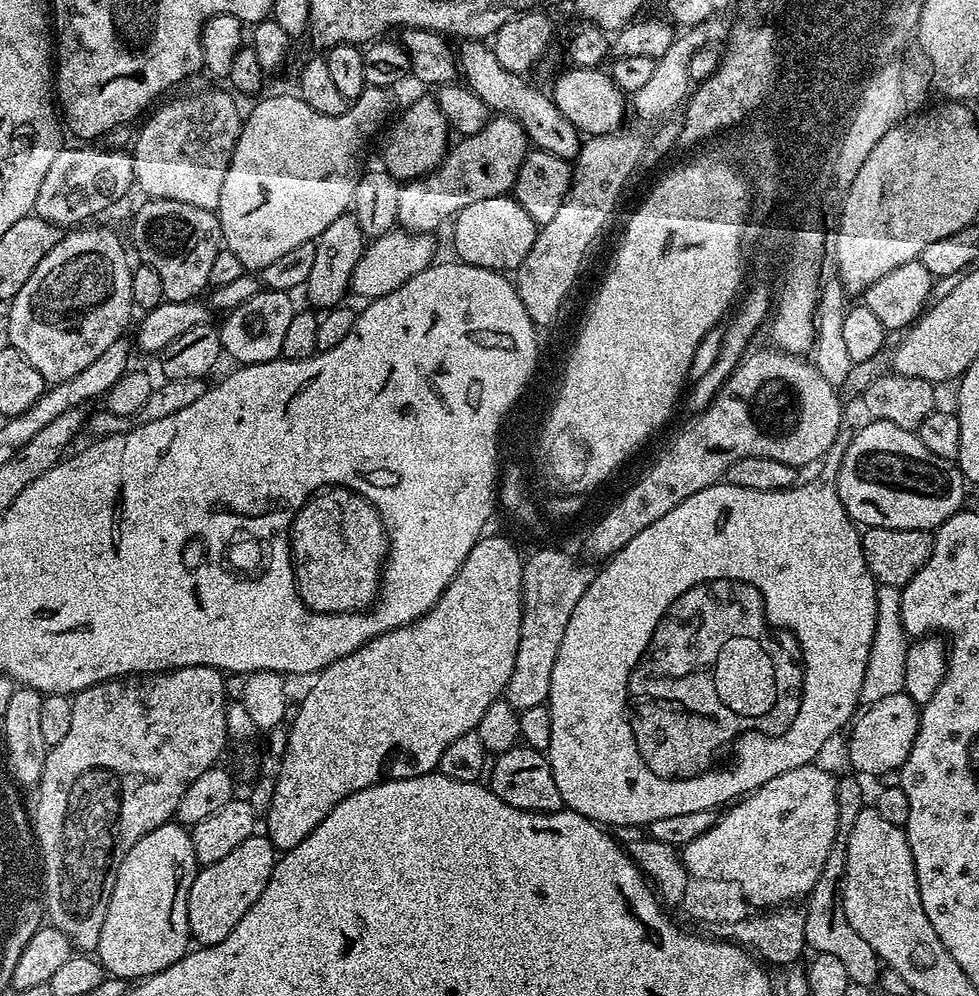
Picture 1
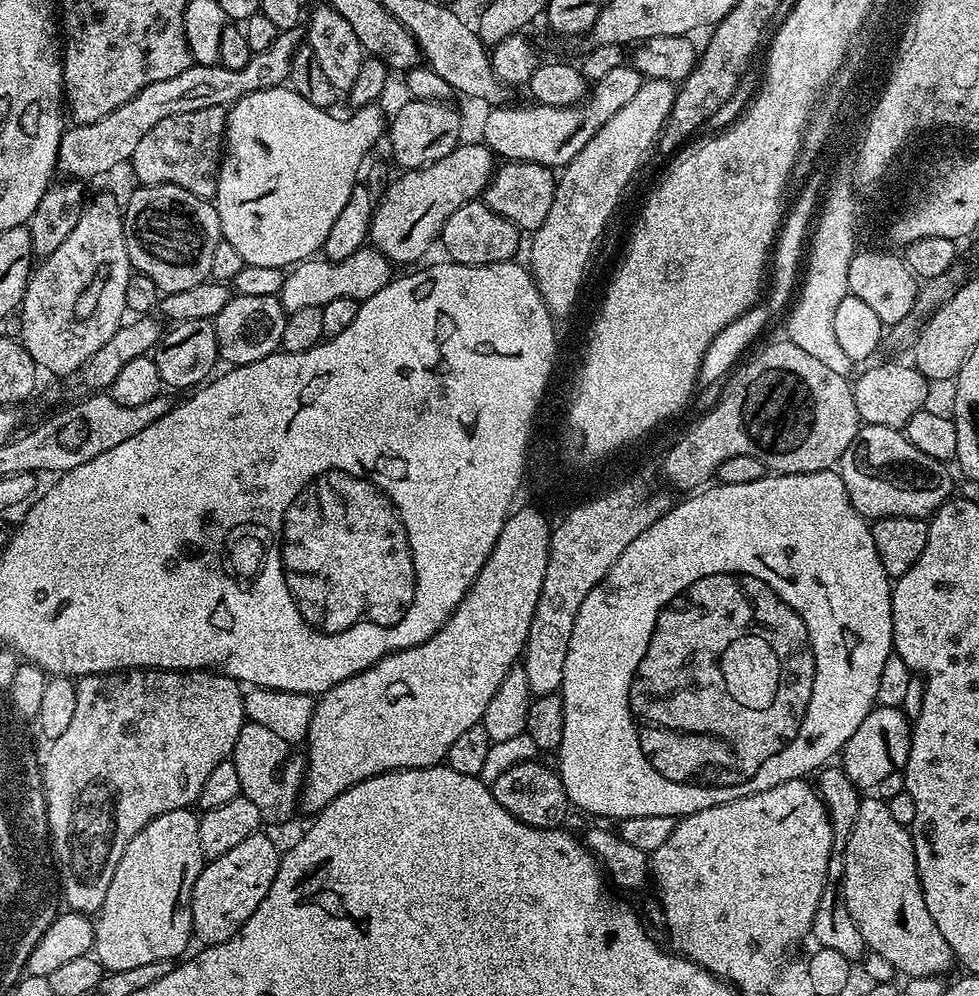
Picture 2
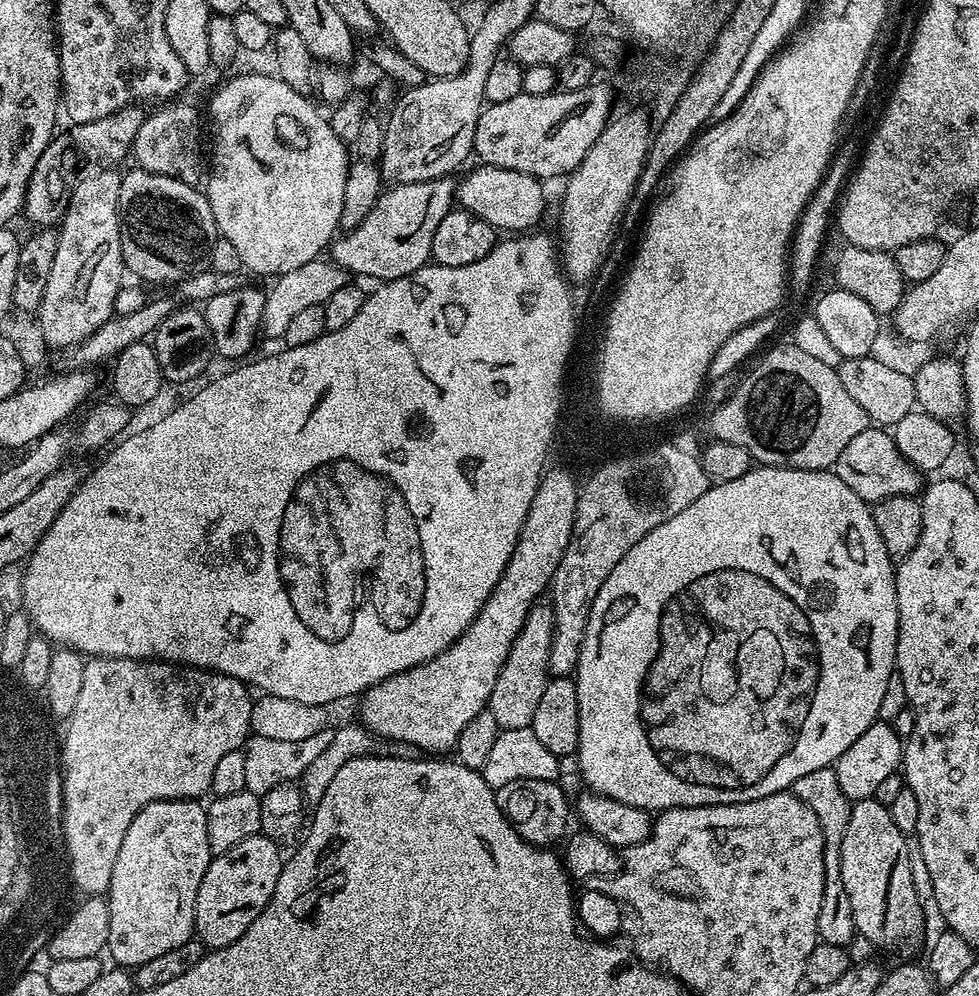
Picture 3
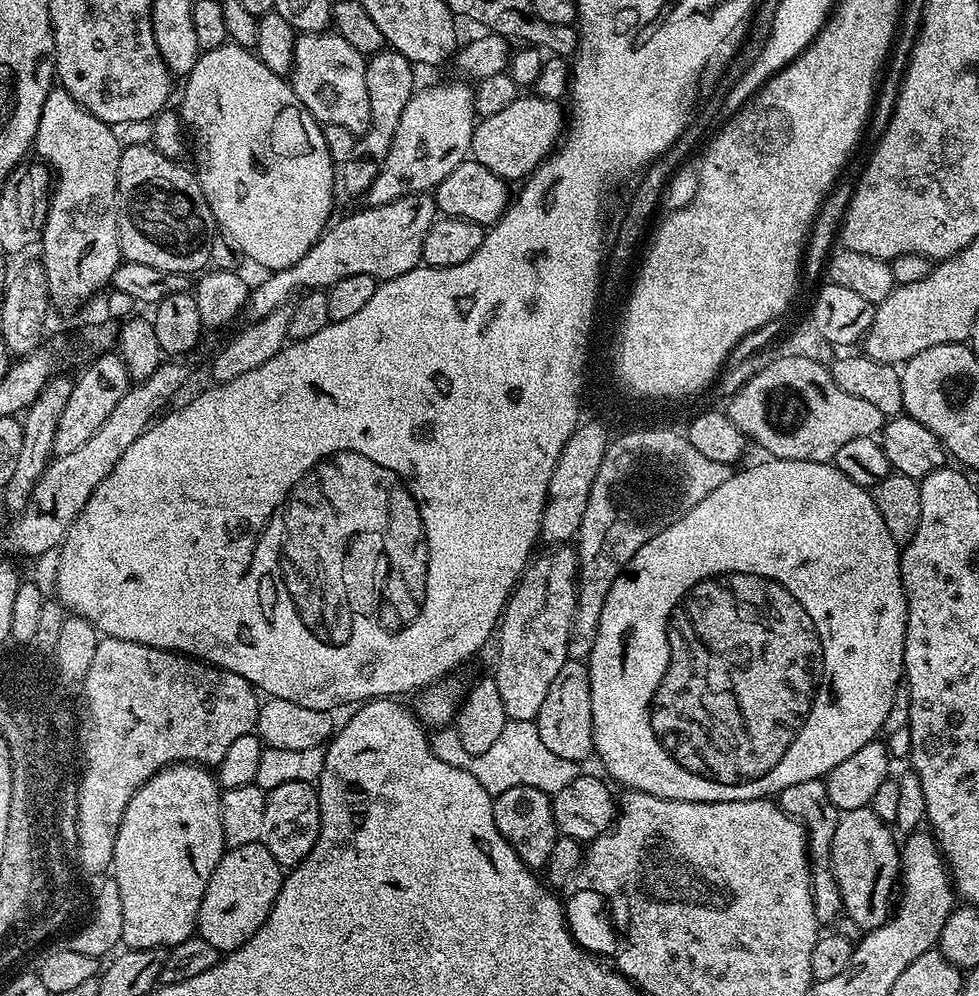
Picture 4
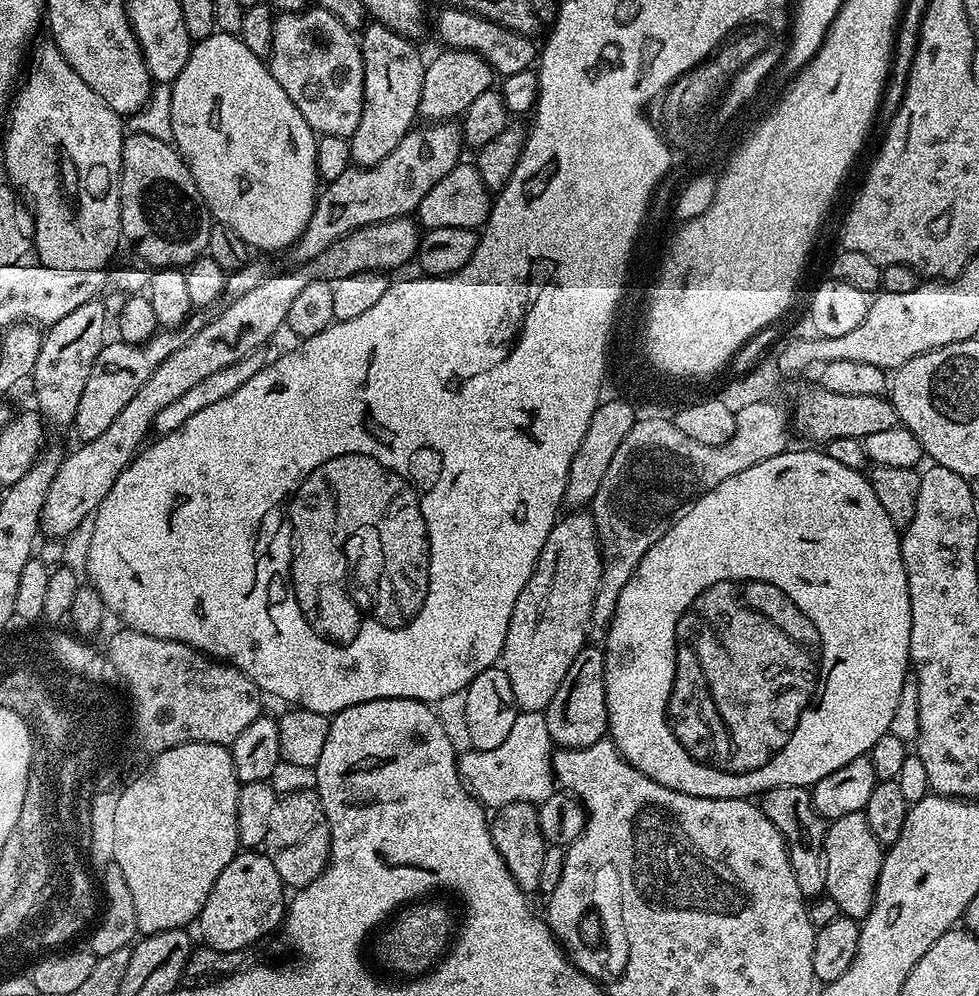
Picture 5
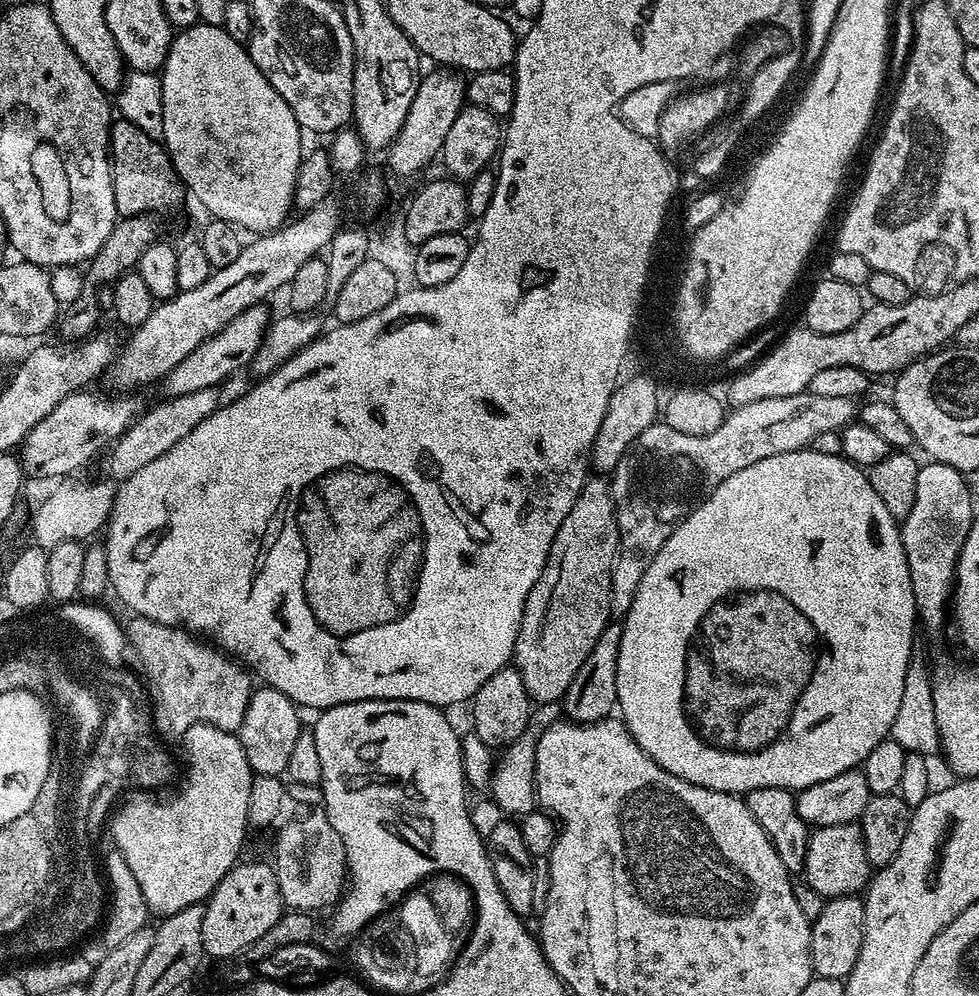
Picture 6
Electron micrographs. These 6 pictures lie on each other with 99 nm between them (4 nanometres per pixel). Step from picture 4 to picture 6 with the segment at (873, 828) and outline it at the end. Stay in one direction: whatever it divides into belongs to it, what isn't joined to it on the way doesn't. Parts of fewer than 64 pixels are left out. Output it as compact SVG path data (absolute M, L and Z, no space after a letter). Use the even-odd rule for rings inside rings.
M859 823L822 826L809 835L802 880L822 897L855 896L863 893L873 872Z

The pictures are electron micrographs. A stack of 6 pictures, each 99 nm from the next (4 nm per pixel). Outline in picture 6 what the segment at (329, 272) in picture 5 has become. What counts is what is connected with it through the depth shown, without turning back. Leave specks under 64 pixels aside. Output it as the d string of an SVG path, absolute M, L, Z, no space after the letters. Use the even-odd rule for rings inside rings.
M255 304L242 310L242 314L234 318L234 322L226 322L221 332L215 332L213 336L206 338L206 342L202 342L202 346L198 346L198 350L186 354L186 358L182 358L182 362L178 362L178 366L174 366L174 370L164 376L163 395L171 398L194 394L194 390L215 388L223 385L227 376L232 376L243 368L245 371L251 365L254 354L258 354L258 346L262 346L264 332L268 329L270 315L268 316L266 309L264 304Z

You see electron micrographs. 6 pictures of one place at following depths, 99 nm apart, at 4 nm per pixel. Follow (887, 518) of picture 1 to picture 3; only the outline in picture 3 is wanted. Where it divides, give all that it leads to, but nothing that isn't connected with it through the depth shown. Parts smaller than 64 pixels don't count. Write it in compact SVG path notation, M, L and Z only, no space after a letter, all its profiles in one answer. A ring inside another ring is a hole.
M870 426L857 434L842 450L835 466L835 474L858 494L858 498L875 502L894 498L895 496L916 496L921 491L922 474L898 450L898 446L892 440L891 431L880 426Z

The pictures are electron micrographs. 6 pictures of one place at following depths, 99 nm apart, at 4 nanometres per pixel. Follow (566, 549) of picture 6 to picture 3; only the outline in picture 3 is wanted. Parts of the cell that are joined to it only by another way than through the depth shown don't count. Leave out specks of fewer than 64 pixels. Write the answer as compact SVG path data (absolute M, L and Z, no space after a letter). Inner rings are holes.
M537 603L526 614L522 630L518 630L518 638L514 638L514 646L510 646L510 654L506 654L506 662L502 666L502 674L498 674L498 682L494 682L494 690L490 690L487 711L494 714L494 722L501 730L522 730L531 728L534 709L542 699L542 690L546 690L550 679L548 659L552 645L552 609L547 603Z

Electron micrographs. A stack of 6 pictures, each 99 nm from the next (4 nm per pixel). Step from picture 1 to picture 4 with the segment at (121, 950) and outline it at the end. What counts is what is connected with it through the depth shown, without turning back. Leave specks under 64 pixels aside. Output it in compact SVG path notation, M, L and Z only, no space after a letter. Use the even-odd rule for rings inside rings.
M172 764L154 774L130 798L126 814L118 826L111 871L122 894L122 944L125 949L170 949L197 931L200 903L206 886L226 851L222 834L221 787L207 767Z

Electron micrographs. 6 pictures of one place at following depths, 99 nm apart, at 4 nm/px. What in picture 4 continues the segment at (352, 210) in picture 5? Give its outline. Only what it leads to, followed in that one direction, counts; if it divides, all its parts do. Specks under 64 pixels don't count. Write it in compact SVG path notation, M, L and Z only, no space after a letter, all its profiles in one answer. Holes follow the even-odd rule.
M460 83L464 84L436 84L433 88L422 89L423 87L421 87L419 90L413 91L410 102L406 102L406 110L402 110L402 118L398 118L398 130L394 130L394 142L390 142L390 150L386 154L386 162L382 162L382 170L378 174L378 178L374 178L374 186L370 186L370 190L366 193L366 200L368 200L367 203L369 205L389 204L403 196L412 196L415 192L428 192L435 189L436 185L442 182L442 178L446 178L446 174L450 174L450 170L454 170L454 166L461 164L469 155L472 146L472 132L476 129L478 123L476 94L471 83Z

